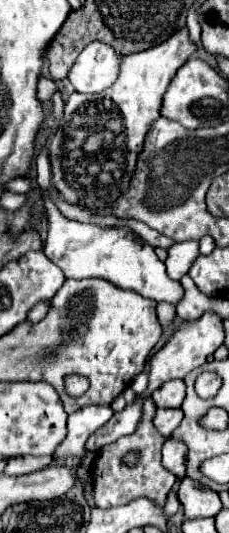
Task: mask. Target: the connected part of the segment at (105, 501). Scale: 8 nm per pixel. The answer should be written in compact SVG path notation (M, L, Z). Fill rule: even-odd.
M147 397L141 405L141 421L135 429L135 433L117 439L111 445L105 445L99 453L99 459L95 463L95 469L91 471L93 477L93 489L95 489L95 503L101 509L109 509L109 507L117 507L117 505L125 505L137 497L149 497L151 501L157 501L161 507L167 501L169 491L173 489L177 477L173 473L169 473L167 469L163 469L161 465L161 445L165 443L165 437L155 429L153 425L153 415L157 411L155 403ZM129 451L137 451L139 453L139 461L135 467L125 467L121 463L123 455Z

